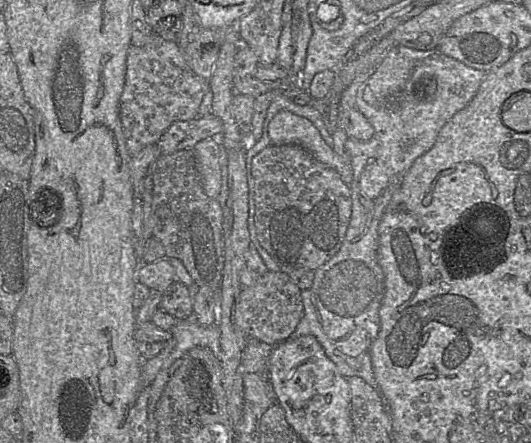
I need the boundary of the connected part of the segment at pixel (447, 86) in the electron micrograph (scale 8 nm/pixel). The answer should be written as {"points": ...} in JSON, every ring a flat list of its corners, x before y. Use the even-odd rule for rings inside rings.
{"points":[[396,45,357,92,355,107,372,124,374,135,367,141,347,139,346,147,353,168,351,219,339,251,315,271,311,287,302,291,303,317,291,336,314,336,343,377,363,378,379,396,371,348,380,329,380,307,385,291,385,276,378,261,381,219,415,160,435,144,443,126,469,104,487,73,443,54,438,48,422,51],[419,84,423,88,420,92,417,90]]}

